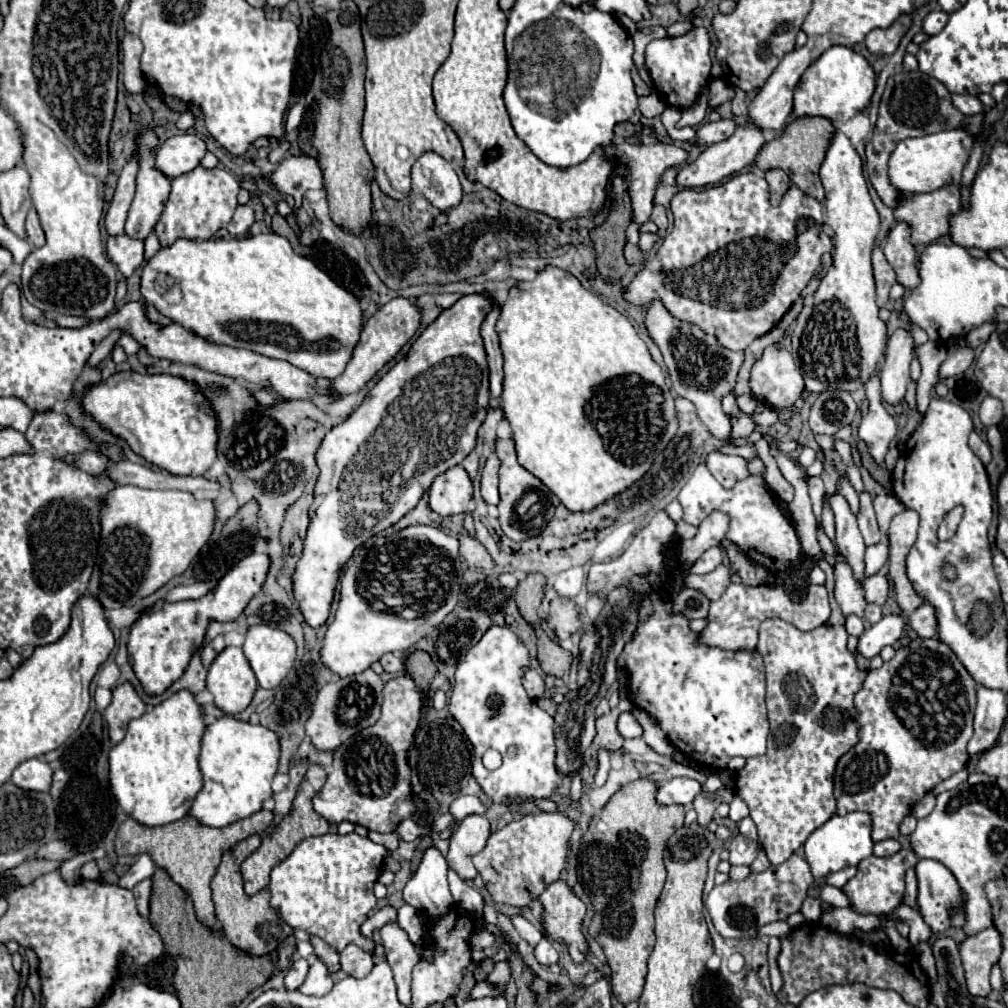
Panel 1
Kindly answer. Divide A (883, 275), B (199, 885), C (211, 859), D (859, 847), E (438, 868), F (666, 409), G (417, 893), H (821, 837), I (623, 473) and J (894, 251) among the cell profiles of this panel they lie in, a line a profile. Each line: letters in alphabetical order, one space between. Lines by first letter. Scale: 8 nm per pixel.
A
B C
D H
E G
F I
J

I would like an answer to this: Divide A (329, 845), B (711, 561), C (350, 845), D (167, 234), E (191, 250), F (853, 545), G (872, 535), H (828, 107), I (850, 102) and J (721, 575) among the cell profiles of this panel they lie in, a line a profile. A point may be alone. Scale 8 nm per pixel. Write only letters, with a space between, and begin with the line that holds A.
A C
B
D
E
F
G
H I
J

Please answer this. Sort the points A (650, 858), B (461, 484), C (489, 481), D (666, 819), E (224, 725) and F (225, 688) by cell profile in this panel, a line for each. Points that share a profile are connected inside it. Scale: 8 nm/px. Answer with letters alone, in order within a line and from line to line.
A D
B
C
E
F

